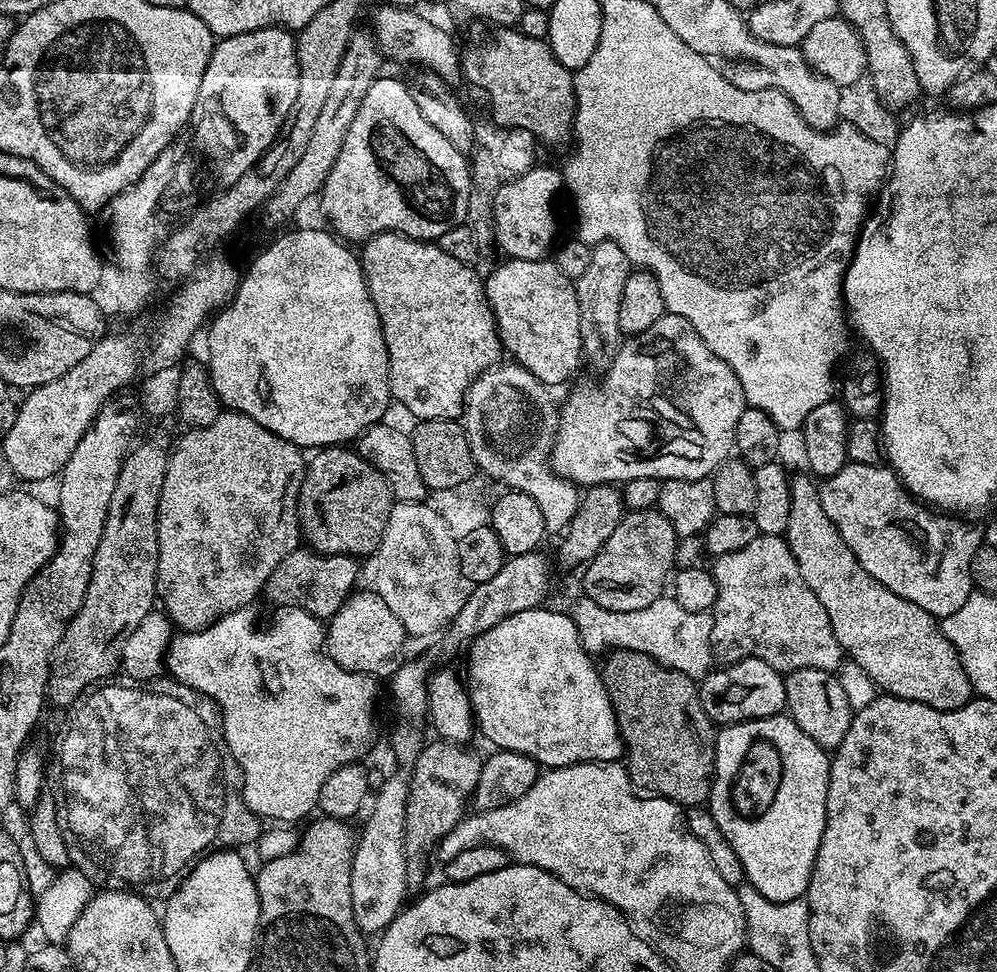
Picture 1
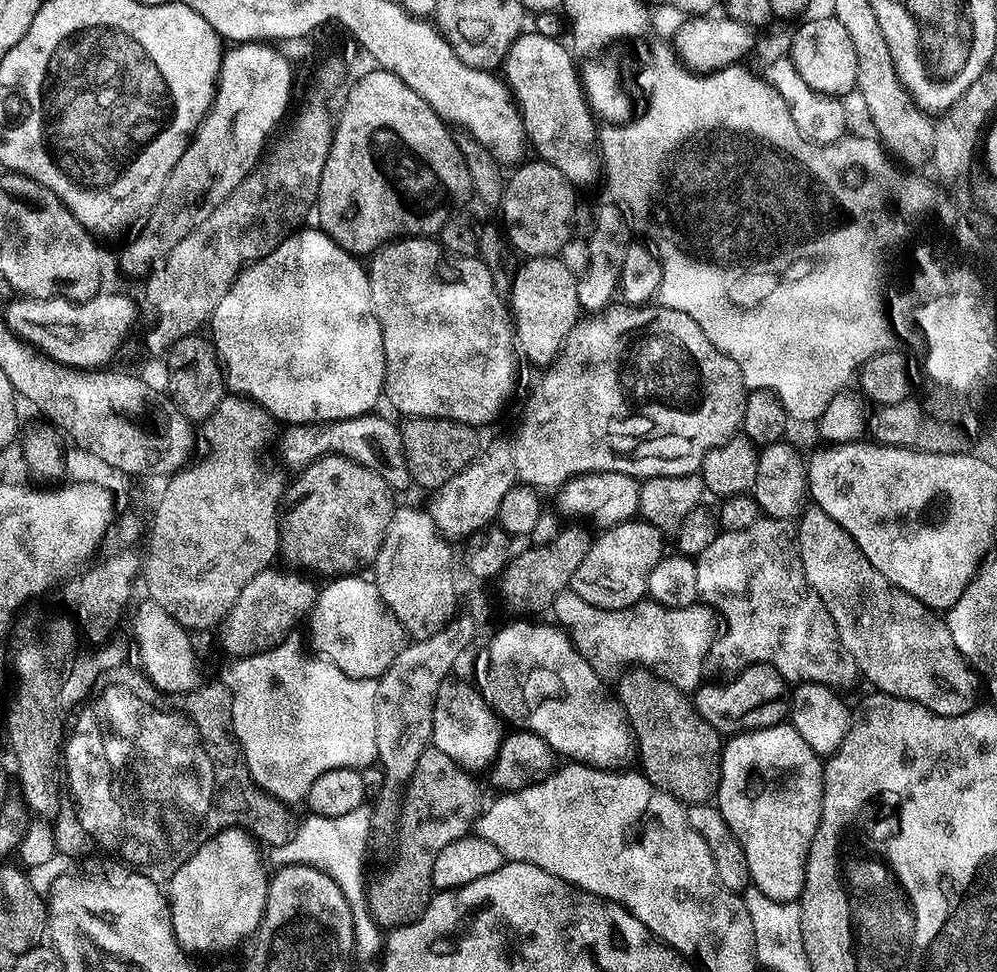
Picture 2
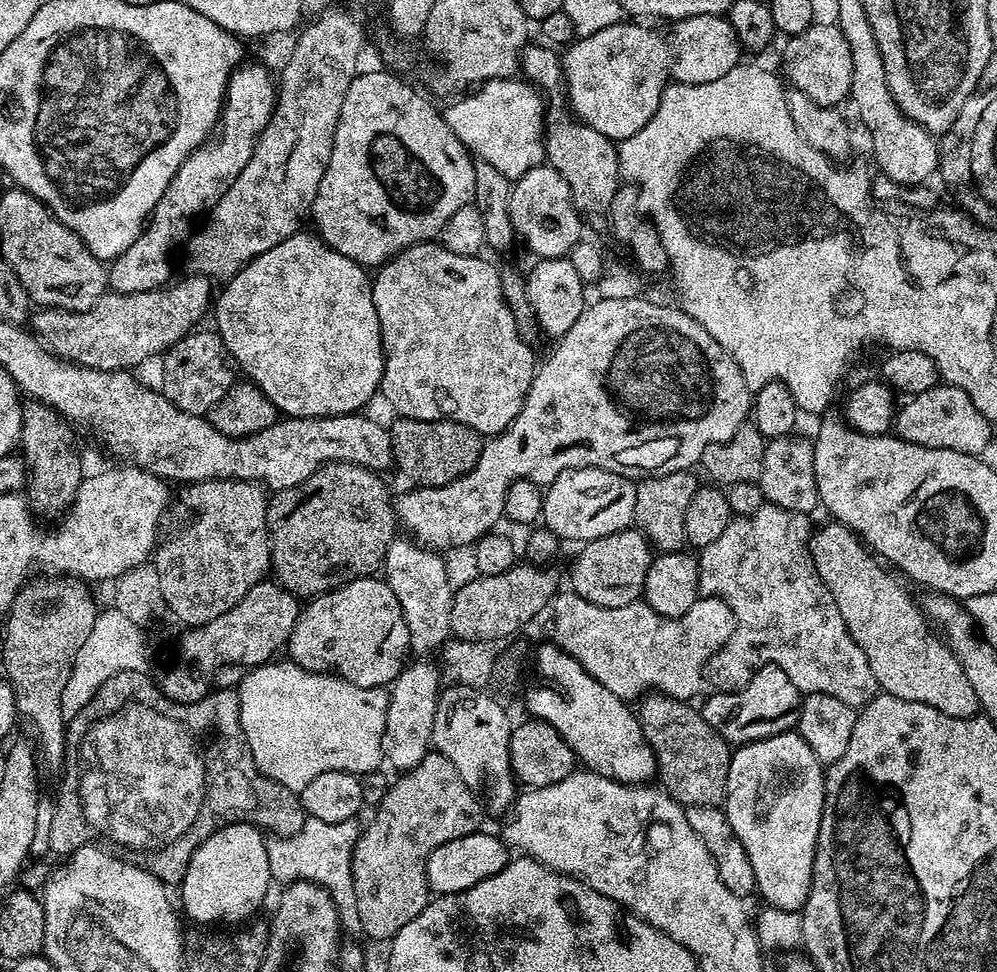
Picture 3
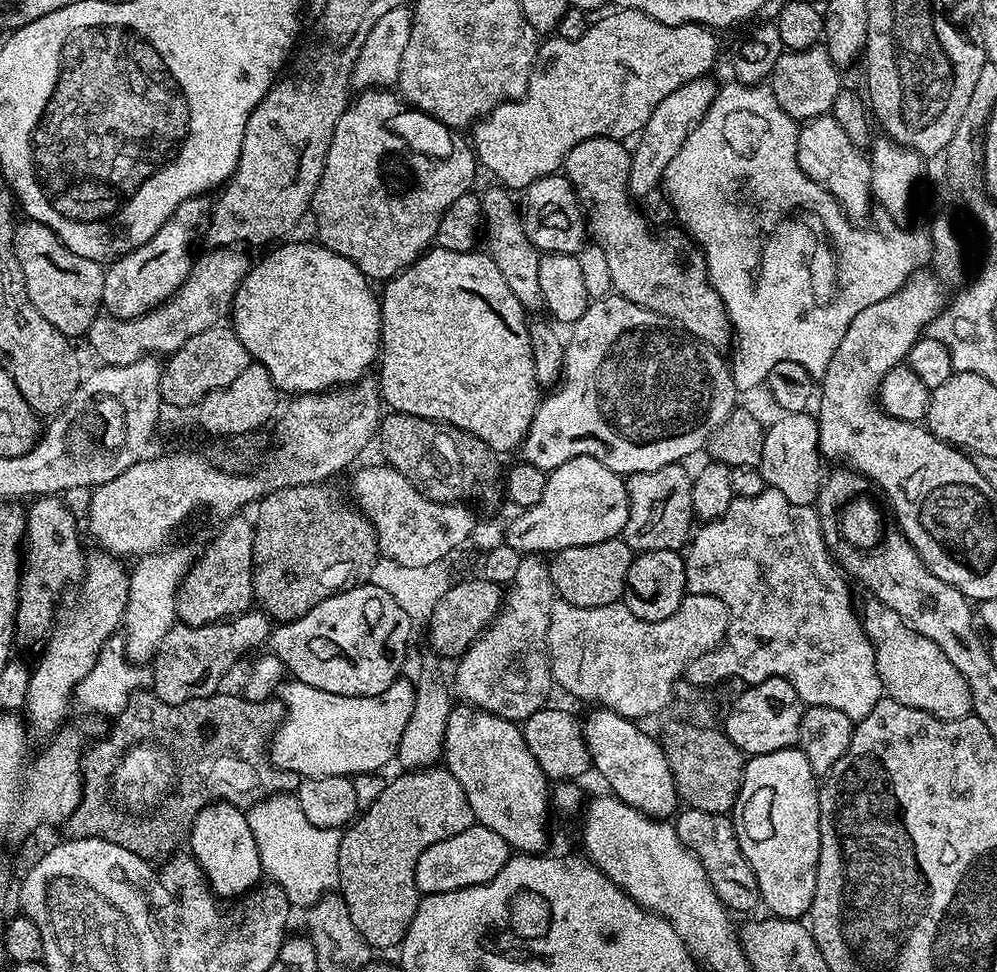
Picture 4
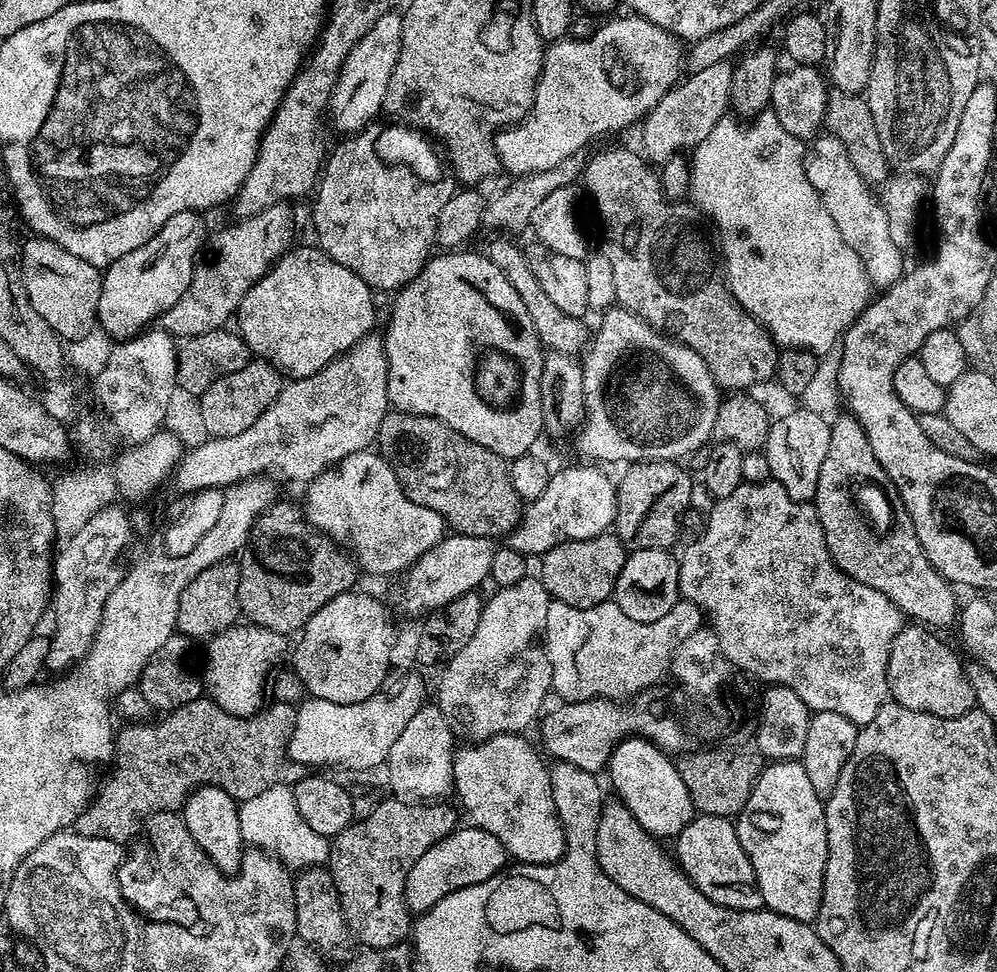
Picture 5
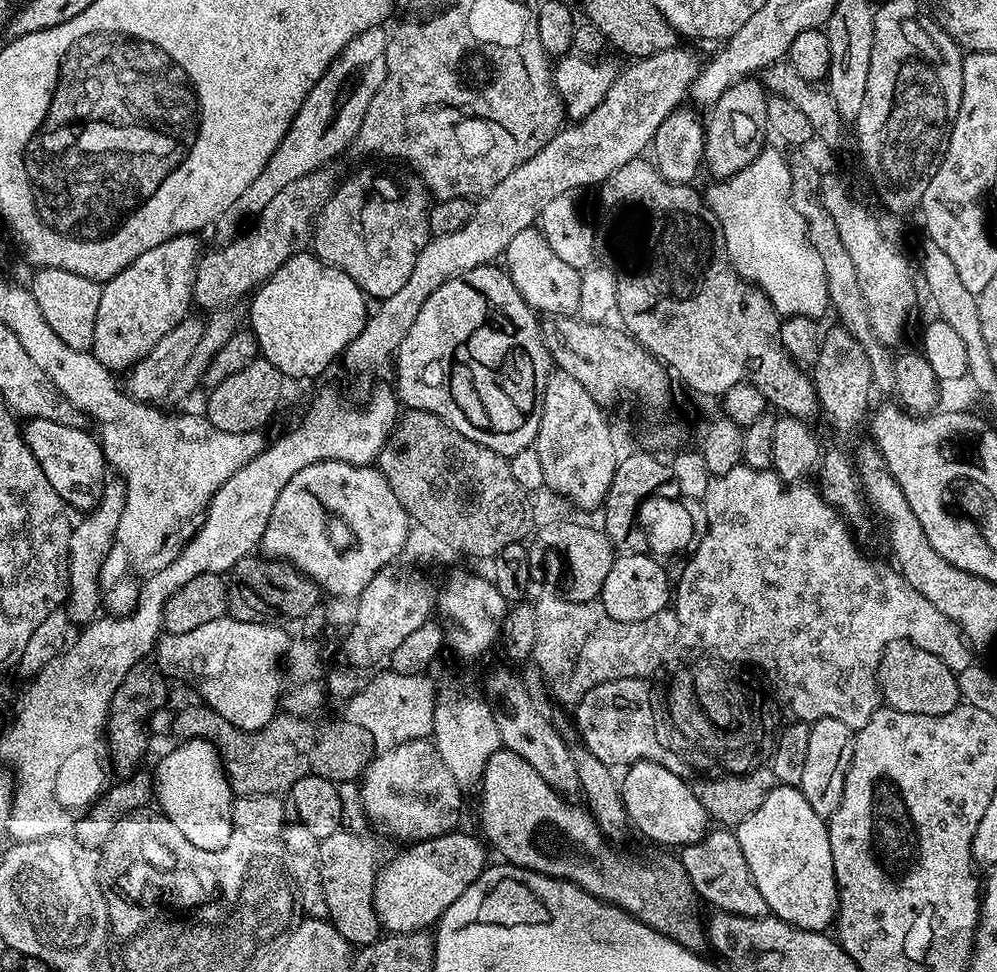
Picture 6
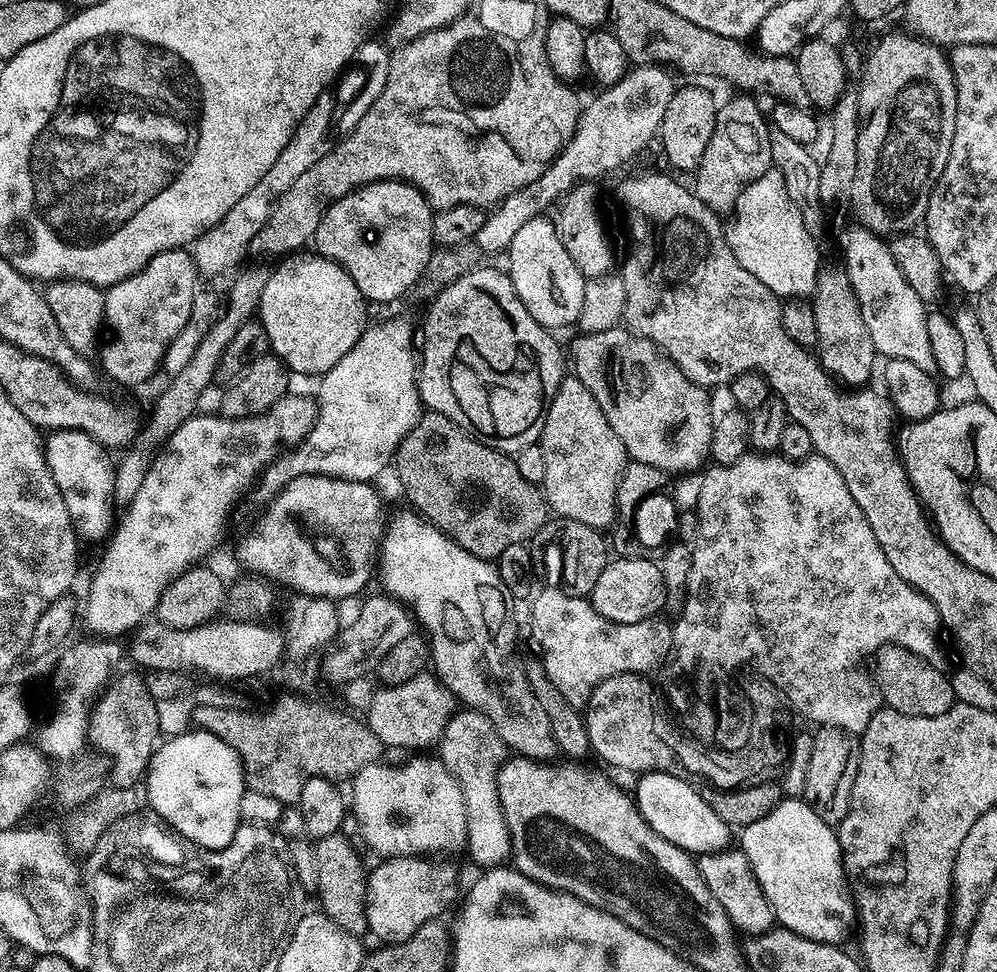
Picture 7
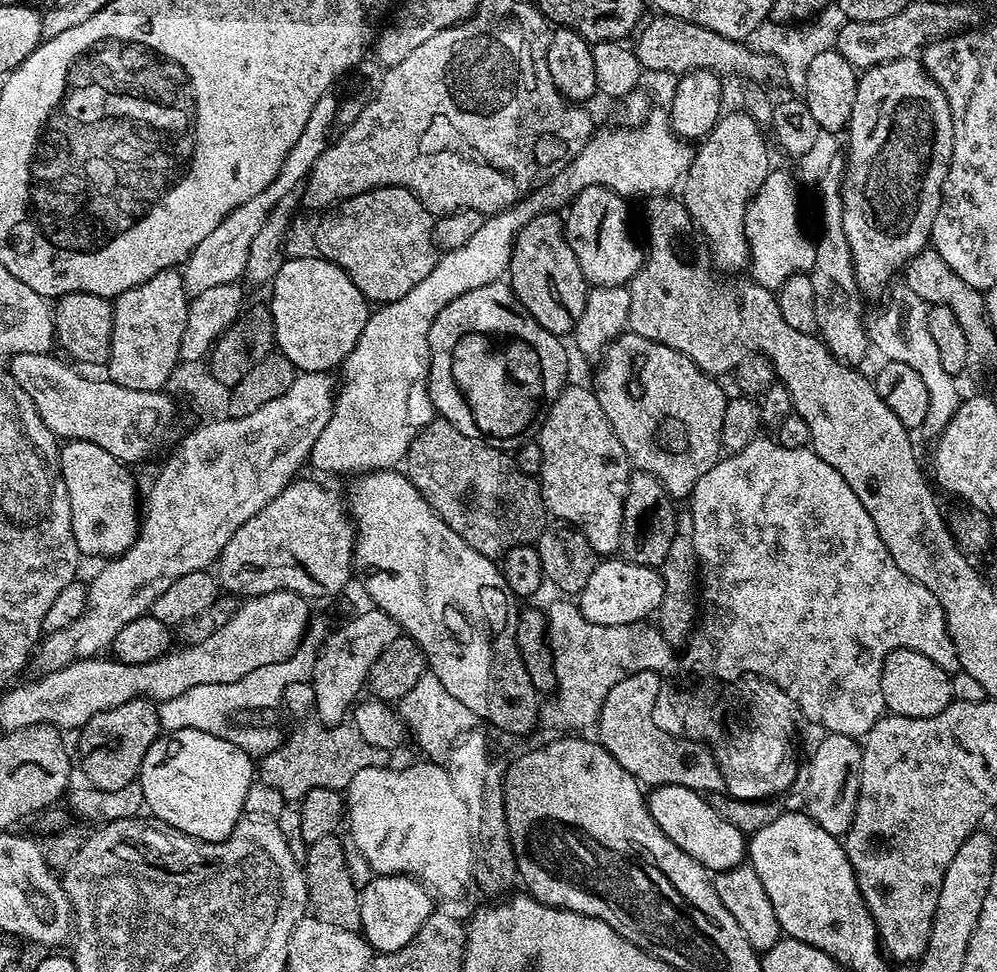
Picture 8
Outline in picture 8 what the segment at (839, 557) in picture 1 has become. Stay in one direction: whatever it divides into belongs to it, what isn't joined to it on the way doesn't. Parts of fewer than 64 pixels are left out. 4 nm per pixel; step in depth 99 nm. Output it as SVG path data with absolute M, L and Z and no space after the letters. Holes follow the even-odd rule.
M896 648L884 659L880 668L880 685L882 686L882 698L884 707L891 715L905 716L906 718L930 718L934 714L942 714L946 706L952 703L952 676L942 666L930 662L926 654L915 652L909 648Z

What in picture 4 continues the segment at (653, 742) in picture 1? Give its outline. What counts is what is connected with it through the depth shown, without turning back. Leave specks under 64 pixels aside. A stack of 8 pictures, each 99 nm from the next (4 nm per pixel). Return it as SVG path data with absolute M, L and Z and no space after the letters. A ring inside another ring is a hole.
M672 718L663 725L664 733L658 739L664 746L664 757L674 774L676 795L687 807L706 810L719 816L731 813L740 796L744 781L746 757L719 727L699 728L687 724L683 718Z

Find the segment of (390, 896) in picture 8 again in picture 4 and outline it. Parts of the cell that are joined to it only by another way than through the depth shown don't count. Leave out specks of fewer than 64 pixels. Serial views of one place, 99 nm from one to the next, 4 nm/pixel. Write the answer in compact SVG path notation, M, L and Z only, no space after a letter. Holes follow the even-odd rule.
M474 822L466 830L462 830L462 834L434 842L434 846L426 846L426 850L422 850L422 858L418 858L414 878L418 890L424 896L446 894L450 890L462 890L490 882L490 878L494 878L498 870L506 866L509 858L508 843L500 835L494 834L494 830Z

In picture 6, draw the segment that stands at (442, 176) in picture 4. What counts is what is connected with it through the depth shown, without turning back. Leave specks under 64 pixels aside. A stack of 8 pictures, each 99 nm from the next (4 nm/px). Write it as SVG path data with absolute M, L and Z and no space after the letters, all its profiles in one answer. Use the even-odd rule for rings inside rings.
M356 172L349 180L339 181L338 187L333 191L332 197L326 202L326 206L321 208L320 215L316 217L314 231L310 241L311 251L318 257L322 263L334 266L338 270L342 270L347 274L353 282L364 293L365 297L374 298L373 301L379 302L390 298L390 294L398 294L398 290L402 290L402 286L406 286L406 282L410 282L410 273L414 271L414 262L418 262L418 254L426 246L426 242L430 239L428 230L428 209L429 201L424 201L420 196L404 197L404 192L391 180L388 176L379 176L376 172Z

